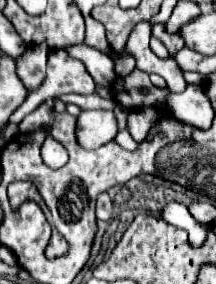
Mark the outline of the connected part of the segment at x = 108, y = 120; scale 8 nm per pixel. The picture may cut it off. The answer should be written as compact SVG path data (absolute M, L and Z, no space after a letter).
M87 110L77 118L77 140L83 148L95 150L117 136L117 118L113 110Z

